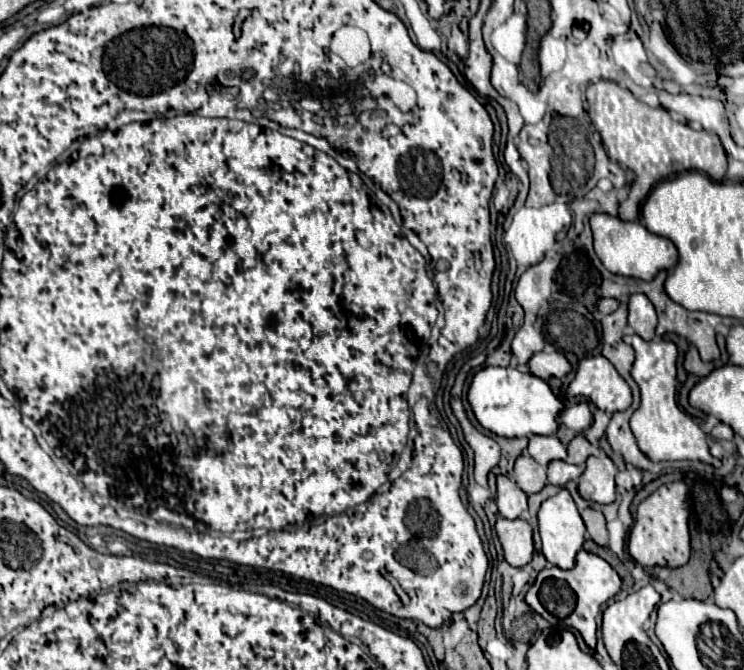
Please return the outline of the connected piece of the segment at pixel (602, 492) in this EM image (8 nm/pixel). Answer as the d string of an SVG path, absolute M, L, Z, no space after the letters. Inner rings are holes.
M589 457L587 467L579 477L581 497L595 503L613 503L615 475L617 475L617 467L609 457Z

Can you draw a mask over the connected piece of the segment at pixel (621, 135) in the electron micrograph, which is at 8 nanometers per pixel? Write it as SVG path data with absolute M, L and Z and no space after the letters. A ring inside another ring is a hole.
M597 81L587 87L587 113L591 123L601 133L603 147L615 163L635 173L627 201L619 205L619 217L623 221L637 221L641 203L649 191L663 179L681 171L703 171L713 181L723 181L727 171L727 155L717 135L707 131L695 131L685 123L675 121L667 109L649 107L633 97L633 93L613 81Z

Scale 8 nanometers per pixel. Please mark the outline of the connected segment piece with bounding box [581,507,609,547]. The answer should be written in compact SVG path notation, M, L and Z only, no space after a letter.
M587 507L587 509L581 511L581 517L583 517L585 525L587 525L587 531L589 531L591 539L597 545L605 547L609 543L609 535L607 535L607 529L605 529L605 517L603 517L603 513Z

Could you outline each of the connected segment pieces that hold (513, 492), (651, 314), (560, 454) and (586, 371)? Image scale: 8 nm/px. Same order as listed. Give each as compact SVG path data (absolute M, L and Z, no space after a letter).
M497 475L497 507L505 519L517 519L527 511L527 495L505 475Z
M637 293L629 299L629 325L645 341L651 341L655 337L657 315L655 315L655 309L645 295Z
M531 435L527 451L543 467L553 459L565 459L567 457L565 445L555 435Z
M593 355L579 361L567 395L587 397L607 413L625 411L631 405L631 389L627 381L617 375L617 369L603 355Z

